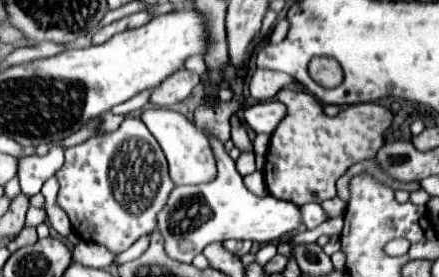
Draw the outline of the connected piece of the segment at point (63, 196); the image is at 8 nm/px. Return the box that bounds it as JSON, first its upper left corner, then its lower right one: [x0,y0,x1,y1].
[55,117,173,253]

